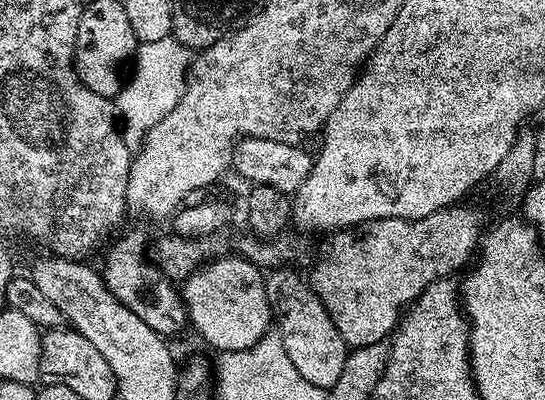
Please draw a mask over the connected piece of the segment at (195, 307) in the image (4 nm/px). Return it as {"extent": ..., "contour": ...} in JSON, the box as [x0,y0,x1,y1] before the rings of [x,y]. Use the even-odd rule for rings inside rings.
{"extent":[182,254,274,353],"contour":[[[239,254],[231,255],[209,259],[182,284],[191,327],[196,327],[197,334],[217,353],[241,352],[254,346],[270,331],[268,323],[274,320],[261,269]]]}

